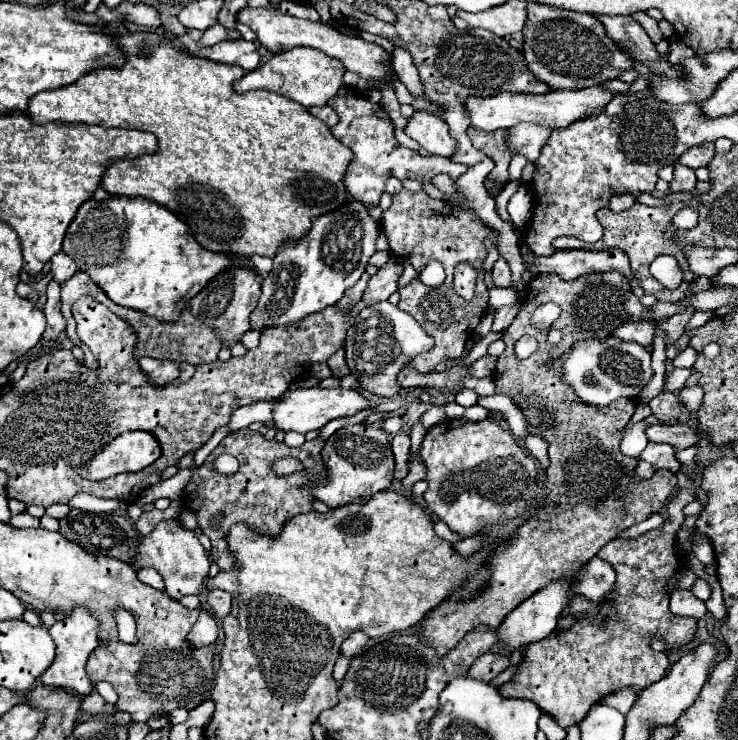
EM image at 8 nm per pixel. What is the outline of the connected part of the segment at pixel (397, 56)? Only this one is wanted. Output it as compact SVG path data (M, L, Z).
M394 47L392 67L394 67L398 79L406 85L406 89L408 89L412 95L426 99L424 93L422 93L422 85L420 85L420 81L418 81L418 69L414 67L410 53L406 53L406 51L400 49L400 47Z

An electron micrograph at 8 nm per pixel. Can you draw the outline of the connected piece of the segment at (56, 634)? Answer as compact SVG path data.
M76 607L76 609L72 609L72 613L68 617L56 621L48 631L50 631L50 635L54 639L54 643L56 643L56 659L42 673L40 681L44 685L50 685L50 687L66 687L66 689L74 689L80 695L90 695L92 683L90 683L88 673L86 673L86 661L88 661L88 655L100 643L100 639L98 639L100 625L98 625L96 617L92 617L92 611L90 609Z

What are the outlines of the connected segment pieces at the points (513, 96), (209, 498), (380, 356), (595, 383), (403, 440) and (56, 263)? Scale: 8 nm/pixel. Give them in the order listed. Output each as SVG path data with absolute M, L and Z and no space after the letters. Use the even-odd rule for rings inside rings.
M588 87L588 89L562 89L562 91L550 91L542 95L530 95L530 93L500 93L498 97L468 97L464 101L466 117L470 119L470 125L480 131L496 131L496 129L510 129L518 123L536 123L536 125L548 125L552 129L564 129L574 121L580 121L590 115L602 113L604 105L614 95L604 91L602 87Z
M240 429L240 431L234 431L228 437L224 437L220 443L220 449L224 453L234 455L240 463L240 469L234 475L222 475L214 469L214 459L218 457L218 447L208 455L204 465L200 465L196 469L196 473L192 475L190 483L184 489L182 503L188 505L188 509L196 513L200 529L212 541L212 559L216 561L216 565L222 571L232 569L232 561L234 561L234 557L228 551L228 545L224 541L224 529L230 529L230 525L244 521L250 527L256 527L266 535L276 535L278 527L286 519L290 519L298 513L312 511L312 497L310 497L308 481L314 475L324 473L324 465L320 465L322 463L322 459L320 459L322 447L324 447L322 439L304 441L302 447L288 447L284 441L266 441L264 435L260 435L256 431ZM286 457L298 459L304 465L304 471L284 475L284 477L276 475L274 467L272 467L274 461L286 459ZM216 515L220 515L218 527L212 525L212 517L216 517Z
M380 301L370 305L368 309L362 309L352 329L348 329L344 345L346 365L350 369L350 375L358 379L364 391L374 393L378 397L398 395L398 383L396 383L398 371L404 365L408 365L416 355L426 353L432 347L434 339L428 333L424 333L424 329L408 313L390 305L388 301Z
M612 335L606 339L578 341L564 355L548 361L546 367L556 371L562 377L562 381L572 387L572 391L578 395L580 401L592 405L610 405L612 401L622 397L634 399L640 395L640 391L648 385L648 381L654 375L650 369L648 349Z
M398 433L392 439L392 453L396 461L396 469L394 469L396 481L402 481L408 475L408 451L410 451L410 437L406 433Z
M62 251L56 253L56 255L50 259L50 263L52 263L50 273L52 273L52 277L56 277L58 283L62 283L64 279L72 277L72 275L78 271L76 263L74 263L66 253L62 253Z

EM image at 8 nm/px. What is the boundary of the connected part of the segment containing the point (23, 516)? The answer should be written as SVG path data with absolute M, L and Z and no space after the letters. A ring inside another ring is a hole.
M20 513L20 515L14 515L12 521L10 521L12 527L16 529L24 529L24 527L40 527L38 519L36 517L30 517L28 513Z

